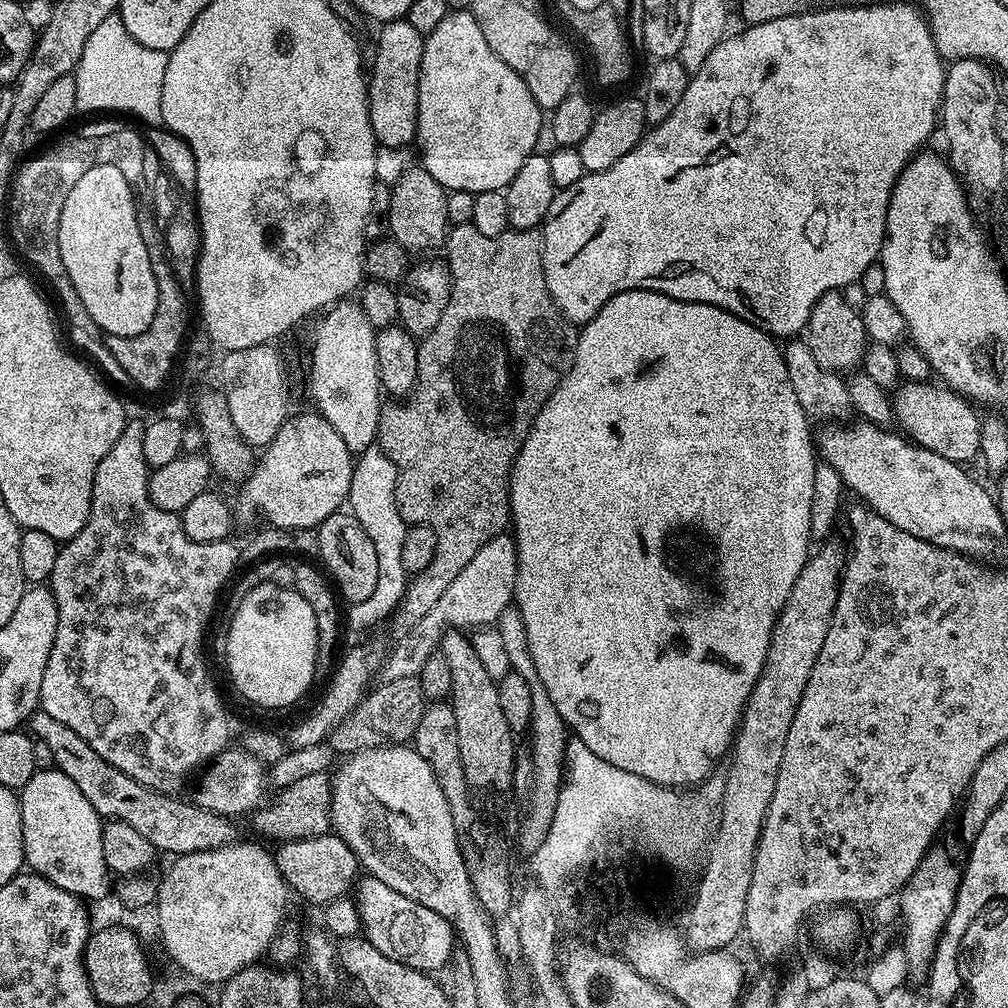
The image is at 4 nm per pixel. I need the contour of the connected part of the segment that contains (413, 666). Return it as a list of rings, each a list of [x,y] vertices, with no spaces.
[[[501,534],[490,538],[469,564],[446,586],[446,591],[418,626],[402,634],[395,641],[388,661],[381,663],[378,676],[381,681],[396,678],[419,677],[423,666],[440,647],[449,630],[475,630],[495,625],[500,615],[513,603],[516,594],[516,542],[511,535]]]

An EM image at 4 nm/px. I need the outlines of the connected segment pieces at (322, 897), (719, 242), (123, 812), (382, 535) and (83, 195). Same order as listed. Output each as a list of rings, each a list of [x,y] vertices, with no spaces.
[[[327,834],[305,840],[290,840],[277,848],[280,849],[275,849],[274,855],[276,865],[284,876],[284,883],[306,903],[323,906],[335,900],[343,900],[353,891],[361,867],[350,846],[346,846],[340,836]]]
[[[860,4],[857,8],[819,8],[801,12],[797,16],[775,18],[770,22],[753,24],[745,27],[745,32],[740,32],[737,36],[732,36],[733,34],[725,35],[720,44],[714,46],[714,50],[710,50],[709,57],[706,58],[706,62],[702,64],[700,69],[691,73],[686,86],[686,94],[682,94],[682,98],[678,101],[678,107],[672,111],[670,118],[666,118],[666,122],[649,127],[645,131],[644,137],[638,142],[638,146],[634,146],[634,150],[630,150],[630,154],[618,158],[618,162],[614,162],[614,166],[610,166],[610,170],[585,172],[582,178],[578,178],[578,182],[574,182],[574,186],[566,186],[557,191],[554,202],[550,202],[550,210],[546,214],[542,225],[544,238],[542,266],[546,274],[548,293],[552,301],[556,303],[556,311],[561,312],[569,324],[573,326],[589,324],[594,318],[594,314],[598,314],[598,310],[602,310],[602,306],[606,306],[606,302],[610,302],[610,298],[614,298],[623,292],[633,292],[641,288],[647,292],[660,292],[662,295],[675,300],[718,306],[722,310],[726,310],[730,314],[758,326],[773,338],[781,338],[780,336],[796,338],[807,329],[810,310],[814,310],[814,302],[818,302],[818,298],[822,298],[822,294],[847,289],[847,284],[855,285],[859,281],[860,275],[866,270],[866,266],[879,261],[886,234],[886,210],[890,206],[890,196],[894,186],[898,182],[902,170],[912,161],[913,156],[917,155],[927,145],[924,143],[931,138],[932,131],[935,128],[937,131],[940,103],[944,97],[946,61],[935,48],[935,38],[932,37],[925,13],[917,5],[917,9],[912,4]]]
[[[42,710],[32,713],[31,724],[31,735],[36,740],[46,742],[54,754],[54,767],[66,774],[66,778],[70,778],[78,790],[82,790],[86,802],[90,802],[90,806],[94,806],[94,810],[105,821],[126,822],[138,830],[138,834],[142,834],[142,838],[146,838],[146,842],[150,842],[157,853],[172,852],[176,856],[185,856],[191,852],[214,850],[237,843],[237,821],[233,817],[219,816],[191,799],[180,800],[184,798],[142,786],[142,782],[130,778],[130,774],[122,774],[118,766],[110,766],[110,762],[106,762],[106,758],[102,758],[102,754],[98,754],[90,742],[86,742],[86,738],[74,734],[70,726],[58,722],[58,718],[50,718],[50,714]]]
[[[378,446],[370,447],[355,457],[346,504],[352,516],[358,518],[358,522],[362,522],[362,530],[366,530],[366,535],[370,537],[370,542],[374,542],[374,550],[378,554],[378,586],[374,586],[374,594],[370,594],[370,598],[366,598],[366,602],[351,605],[346,612],[347,627],[349,624],[354,631],[364,632],[367,628],[374,627],[379,620],[384,619],[385,621],[391,617],[392,613],[400,607],[400,599],[404,596],[410,579],[408,573],[402,570],[402,542],[406,538],[410,525],[404,521],[402,514],[398,514],[394,462],[390,462],[388,455]]]
[[[94,166],[94,170],[86,170],[82,179],[74,182],[74,190],[66,194],[66,206],[62,206],[58,246],[82,306],[86,306],[102,333],[137,336],[154,322],[158,282],[154,278],[152,256],[138,230],[136,197],[118,166]]]

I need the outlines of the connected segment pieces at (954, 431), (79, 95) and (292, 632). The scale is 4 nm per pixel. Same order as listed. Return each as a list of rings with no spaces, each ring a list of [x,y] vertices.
[[[907,381],[895,389],[891,397],[895,423],[900,423],[905,428],[903,431],[913,444],[919,444],[921,448],[934,454],[942,454],[942,458],[957,462],[972,459],[975,461],[980,451],[982,421],[980,416],[976,417],[977,409],[959,392],[934,383],[936,382]]]
[[[119,15],[107,16],[98,25],[98,30],[86,38],[86,50],[82,50],[82,58],[78,62],[76,71],[76,106],[81,113],[100,112],[109,108],[112,112],[129,112],[140,120],[145,120],[148,126],[159,125],[162,121],[162,82],[166,78],[168,53],[150,50],[150,46],[142,46],[126,30]]]
[[[269,582],[262,585],[248,588],[245,596],[241,598],[240,605],[236,608],[236,613],[232,616],[232,621],[228,624],[228,641],[224,644],[224,656],[228,659],[228,676],[232,679],[232,684],[249,700],[252,704],[261,704],[264,708],[288,708],[295,700],[300,700],[304,696],[304,691],[311,684],[314,684],[316,671],[314,670],[314,662],[316,661],[316,643],[318,642],[318,630],[314,622],[314,610],[310,610],[309,603],[302,598],[296,589],[287,583],[278,584],[279,582]]]

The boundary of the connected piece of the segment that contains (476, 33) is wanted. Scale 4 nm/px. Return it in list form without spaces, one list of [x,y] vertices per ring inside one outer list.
[[[449,11],[448,16],[442,18],[442,22],[438,22],[438,26],[434,26],[434,30],[425,35],[422,66],[418,74],[418,130],[415,143],[420,144],[420,156],[424,159],[421,160],[424,169],[449,193],[456,191],[468,191],[473,194],[496,191],[499,193],[507,188],[508,183],[514,178],[514,174],[518,174],[522,162],[526,162],[526,158],[537,151],[536,143],[540,140],[540,128],[542,132],[540,116],[542,116],[542,109],[538,106],[538,102],[534,102],[523,75],[514,71],[510,66],[506,66],[506,62],[502,62],[502,58],[498,58],[498,54],[494,54],[494,50],[490,50],[486,38],[482,35],[482,29],[478,27],[478,22],[472,16],[471,11]]]

